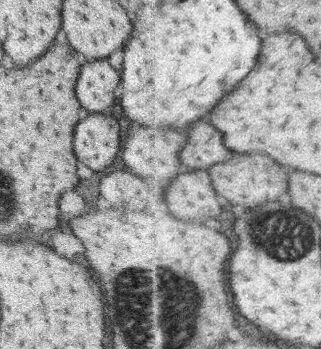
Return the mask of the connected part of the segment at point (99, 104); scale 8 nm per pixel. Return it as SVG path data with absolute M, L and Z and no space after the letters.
M97 60L81 68L75 92L87 112L103 112L113 106L115 95L120 93L120 77L107 60Z

